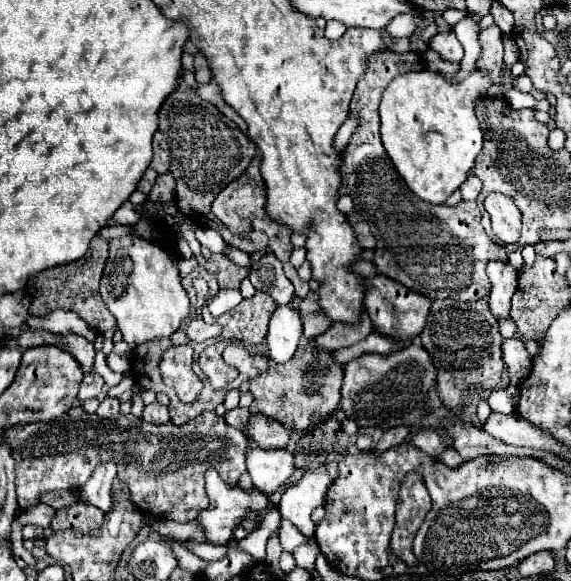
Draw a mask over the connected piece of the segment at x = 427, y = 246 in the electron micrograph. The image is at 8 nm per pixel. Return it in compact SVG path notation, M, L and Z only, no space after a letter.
M383 50L369 58L367 72L359 78L351 102L351 112L361 116L361 124L345 148L341 194L353 196L355 212L359 212L371 226L371 234L377 240L373 262L377 264L379 274L391 276L431 300L453 298L475 302L491 290L485 264L489 260L507 262L505 248L497 246L485 234L477 202L461 200L457 206L437 206L419 200L397 174L379 138L379 102L383 90L397 74L421 68L421 58L415 52L399 54Z

